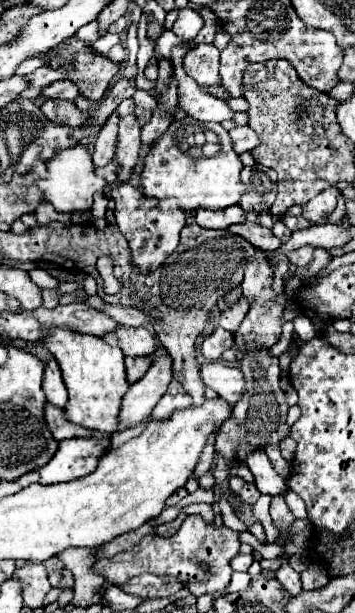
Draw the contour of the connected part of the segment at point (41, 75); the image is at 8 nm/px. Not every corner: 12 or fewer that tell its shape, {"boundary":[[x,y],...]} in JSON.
{"boundary":[[39,67],[29,79],[29,87],[19,95],[39,97],[39,91],[61,79],[59,69]]}

